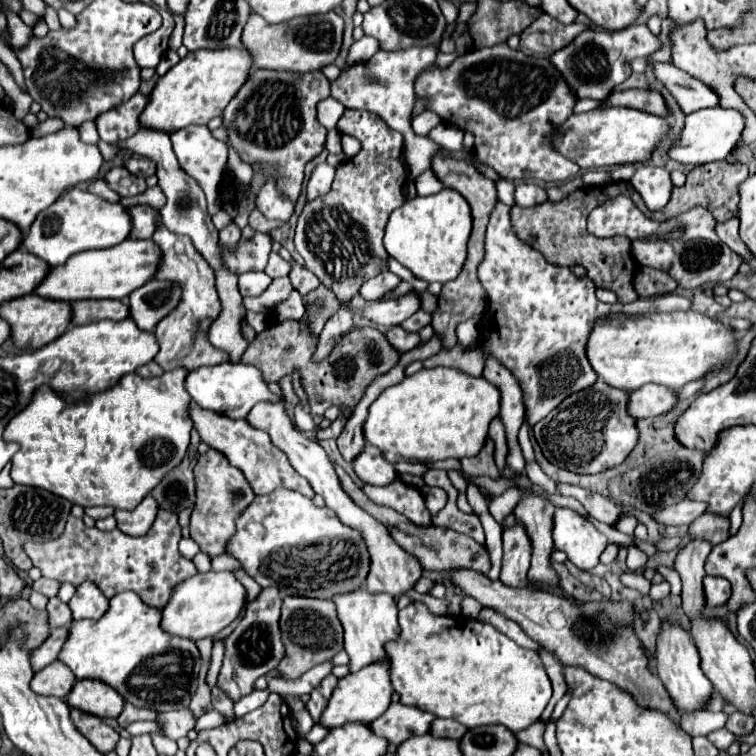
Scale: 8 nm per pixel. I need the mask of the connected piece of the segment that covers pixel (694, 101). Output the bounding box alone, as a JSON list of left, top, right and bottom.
[654,63,718,113]

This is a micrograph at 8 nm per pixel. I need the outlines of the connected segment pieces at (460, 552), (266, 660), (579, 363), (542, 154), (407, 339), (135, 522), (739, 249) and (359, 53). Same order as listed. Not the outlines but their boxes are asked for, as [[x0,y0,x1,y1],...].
[[336,467,490,573],[216,587,284,701],[478,201,692,425],[416,43,580,183],[386,327,420,353],[114,495,158,535],[716,219,754,259],[348,37,380,63]]

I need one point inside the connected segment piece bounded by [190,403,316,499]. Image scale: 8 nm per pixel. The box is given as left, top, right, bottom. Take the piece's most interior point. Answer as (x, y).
(266, 468)

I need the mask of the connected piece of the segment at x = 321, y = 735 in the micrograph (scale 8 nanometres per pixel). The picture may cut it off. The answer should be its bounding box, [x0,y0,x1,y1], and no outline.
[303,724,329,745]

